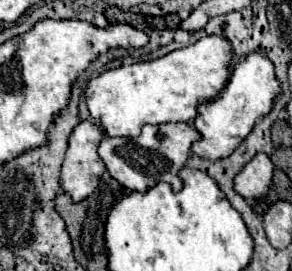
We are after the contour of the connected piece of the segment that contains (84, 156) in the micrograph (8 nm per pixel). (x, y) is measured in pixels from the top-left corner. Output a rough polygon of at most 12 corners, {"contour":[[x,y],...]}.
{"contour":[[80,122],[70,136],[62,188],[88,198],[106,166],[98,156],[104,130]]}

